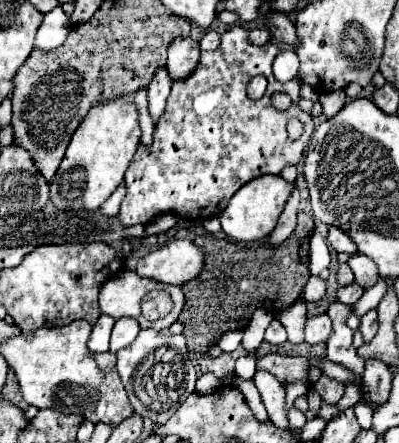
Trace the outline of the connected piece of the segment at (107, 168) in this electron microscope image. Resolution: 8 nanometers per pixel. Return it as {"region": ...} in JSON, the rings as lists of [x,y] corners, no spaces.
{"region":[[[132,96],[94,104],[68,144],[58,174],[50,184],[50,200],[60,210],[98,210],[122,182],[138,142],[140,126]]]}

